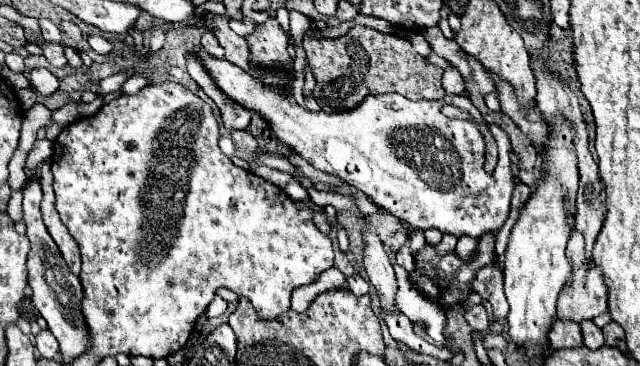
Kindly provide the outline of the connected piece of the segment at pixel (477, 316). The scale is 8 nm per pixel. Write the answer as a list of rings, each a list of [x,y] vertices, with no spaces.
[[[471,306],[471,308],[465,308],[465,320],[469,322],[471,330],[479,330],[479,332],[485,332],[487,326],[489,326],[489,318],[487,318],[487,310],[485,306]]]

